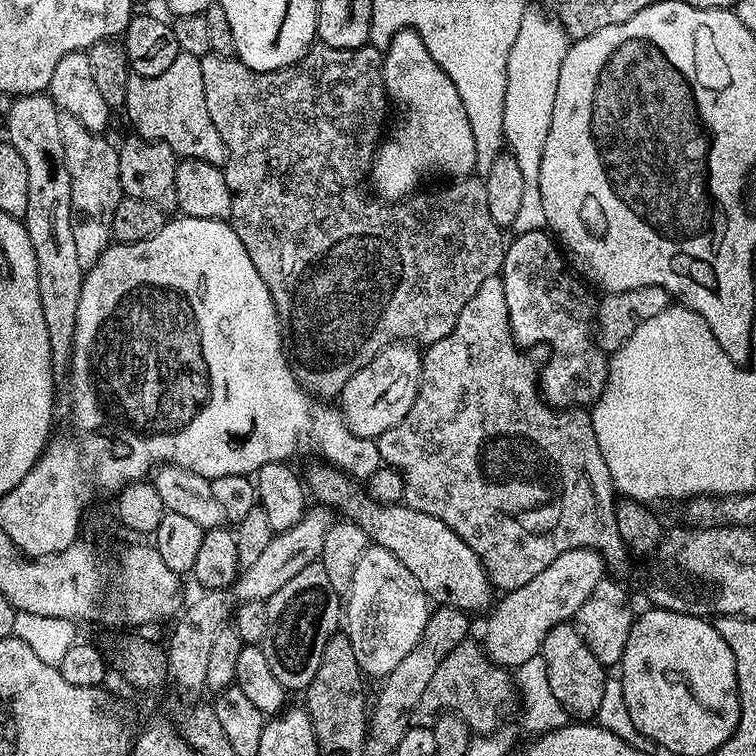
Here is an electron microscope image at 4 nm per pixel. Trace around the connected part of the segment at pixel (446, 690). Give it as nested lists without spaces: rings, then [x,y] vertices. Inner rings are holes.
[[[469,638],[462,641],[434,670],[434,678],[426,686],[422,698],[418,698],[418,706],[414,706],[410,717],[411,723],[418,728],[427,728],[433,724],[437,716],[445,710],[455,710],[468,723],[469,729],[476,734],[495,732],[501,727],[504,711],[511,706],[518,689],[514,676],[509,669],[500,665],[485,654],[483,647]]]

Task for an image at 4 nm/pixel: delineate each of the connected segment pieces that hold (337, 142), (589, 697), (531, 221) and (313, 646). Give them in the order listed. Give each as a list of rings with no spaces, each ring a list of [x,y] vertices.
[[[316,42],[298,63],[269,72],[250,70],[250,66],[235,56],[201,56],[200,65],[206,110],[210,110],[210,122],[214,122],[218,134],[222,134],[228,155],[222,167],[226,186],[230,186],[230,223],[238,238],[242,238],[242,246],[246,246],[246,254],[250,254],[250,262],[254,262],[258,278],[262,278],[262,282],[266,282],[266,290],[270,290],[270,298],[280,319],[280,334],[284,337],[284,353],[288,365],[304,391],[325,402],[331,401],[339,397],[346,382],[350,382],[350,378],[354,378],[354,374],[358,374],[358,370],[362,370],[362,366],[366,366],[366,362],[370,362],[386,346],[401,342],[427,346],[446,338],[446,334],[454,330],[458,314],[462,314],[462,306],[466,306],[466,302],[478,294],[478,286],[482,286],[486,278],[500,275],[500,267],[504,265],[505,233],[496,225],[494,218],[490,218],[486,186],[480,178],[460,178],[449,183],[452,184],[449,188],[440,188],[437,192],[420,190],[395,202],[385,202],[369,194],[366,188],[364,193],[360,179],[369,175],[372,158],[382,139],[380,131],[386,128],[384,115],[390,112],[390,101],[384,89],[384,58],[381,49],[371,43],[360,48],[335,48]]]
[[[565,622],[554,626],[542,642],[540,657],[546,662],[550,691],[554,693],[554,698],[558,698],[558,702],[562,702],[569,717],[580,722],[595,717],[602,703],[606,668],[605,665],[598,662],[598,658],[594,658],[590,646],[586,646],[575,623]]]
[[[529,6],[524,11],[522,27],[514,37],[514,47],[510,49],[510,62],[506,62],[506,106],[502,110],[504,142],[522,173],[522,202],[511,226],[511,231],[516,234],[539,232],[546,225],[540,193],[542,150],[546,150],[546,138],[550,134],[550,122],[554,118],[554,94],[558,94],[558,74],[562,71],[562,58],[569,47],[568,31],[559,24],[555,16],[540,6]]]
[[[317,562],[306,566],[297,576],[290,578],[278,594],[274,594],[264,605],[266,610],[266,634],[262,647],[266,654],[266,662],[270,662],[270,670],[278,682],[282,682],[285,690],[303,690],[308,687],[310,678],[318,671],[318,662],[322,662],[322,649],[326,642],[341,627],[342,624],[342,596],[330,586],[330,577],[326,575],[323,564]]]

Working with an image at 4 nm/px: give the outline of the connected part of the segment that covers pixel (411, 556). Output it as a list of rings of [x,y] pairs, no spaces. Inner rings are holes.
[[[327,462],[316,463],[320,464],[314,465],[308,476],[306,472],[306,488],[311,499],[313,496],[317,505],[337,513],[345,512],[348,515],[345,517],[357,524],[375,547],[390,550],[390,554],[394,554],[394,558],[398,558],[398,562],[418,578],[418,586],[422,586],[433,605],[475,614],[483,613],[493,603],[494,589],[483,562],[470,546],[466,546],[466,542],[462,542],[462,538],[458,538],[458,534],[454,534],[454,530],[450,530],[450,526],[446,526],[446,522],[414,510],[403,502],[379,504],[367,491],[356,492],[353,477]]]

